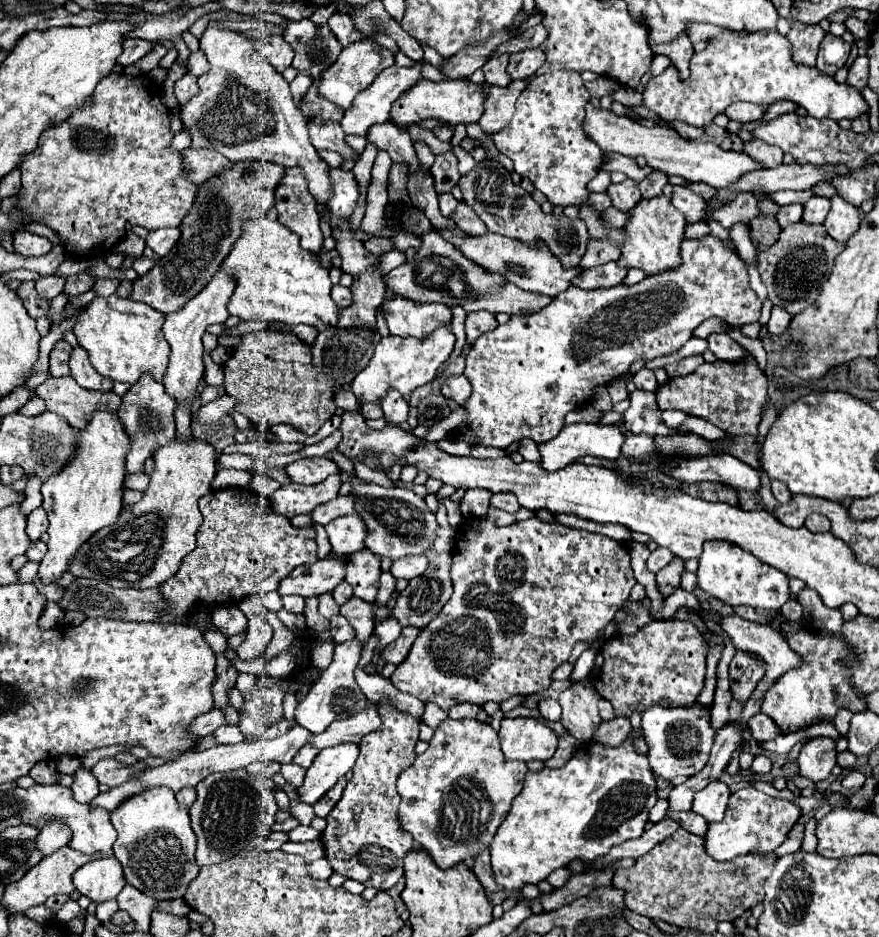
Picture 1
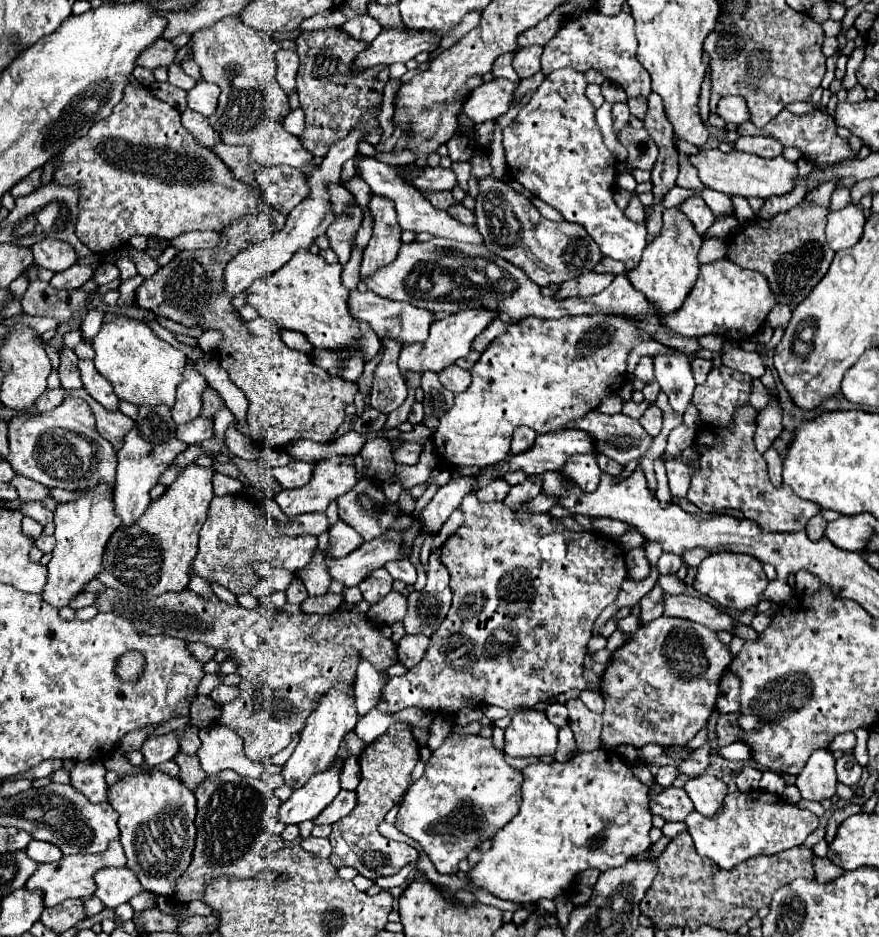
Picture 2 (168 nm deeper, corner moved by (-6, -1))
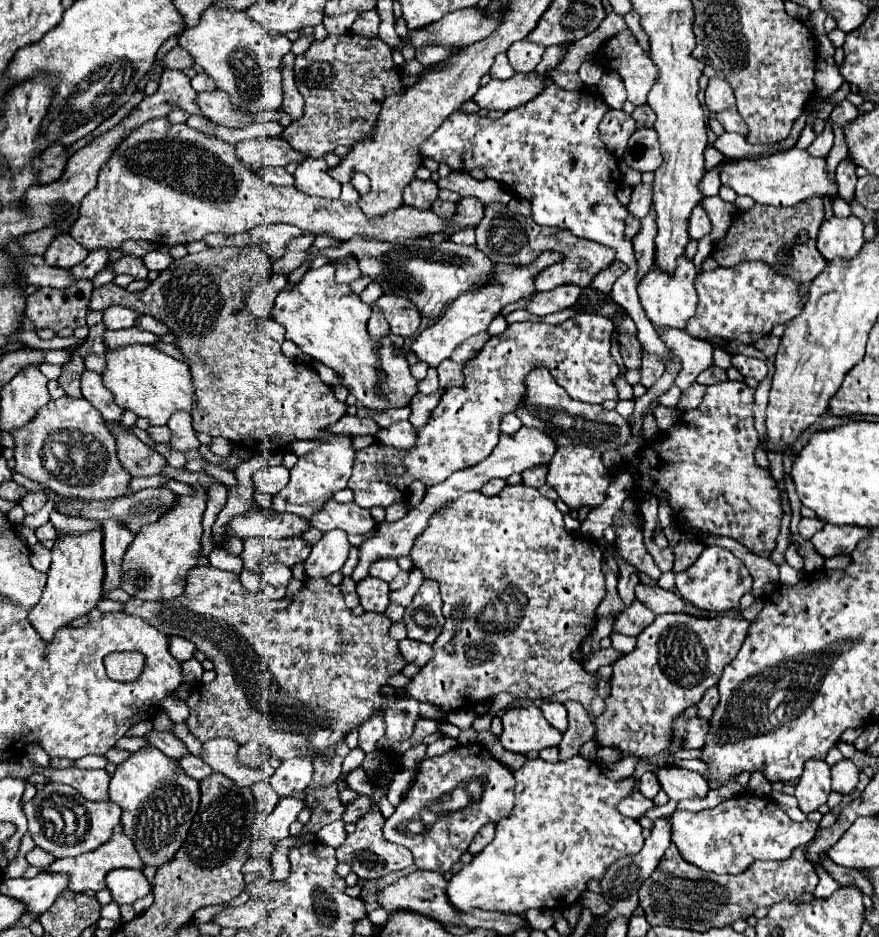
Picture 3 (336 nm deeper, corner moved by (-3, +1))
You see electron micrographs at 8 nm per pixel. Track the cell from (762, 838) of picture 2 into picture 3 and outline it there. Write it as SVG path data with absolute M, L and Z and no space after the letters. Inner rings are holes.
M744 793L740 797L728 799L720 805L716 805L714 809L706 809L706 811L698 811L698 813L674 811L670 825L672 825L670 839L676 845L680 857L684 861L688 861L704 871L712 871L712 873L744 873L756 859L772 859L772 861L788 859L796 847L812 841L812 837L818 829L818 825L812 821L794 823L772 799L756 797L754 793Z

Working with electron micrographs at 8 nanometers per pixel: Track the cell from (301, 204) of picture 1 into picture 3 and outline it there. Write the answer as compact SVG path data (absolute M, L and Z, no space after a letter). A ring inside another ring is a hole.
M262 167L258 175L272 185L292 185L294 183L294 177L284 167Z

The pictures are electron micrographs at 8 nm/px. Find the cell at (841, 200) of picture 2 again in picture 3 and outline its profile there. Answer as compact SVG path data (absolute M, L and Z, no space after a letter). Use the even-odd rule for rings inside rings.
M848 155L838 167L836 167L836 183L838 183L838 191L840 197L844 201L852 201L854 199L854 187L856 187L856 165L852 161L852 157Z

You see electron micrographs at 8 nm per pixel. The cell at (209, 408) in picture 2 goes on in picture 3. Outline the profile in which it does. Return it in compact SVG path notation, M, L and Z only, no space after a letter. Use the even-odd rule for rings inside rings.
M260 245L218 247L196 255L186 255L176 259L156 281L150 283L148 289L140 293L128 293L114 283L94 289L88 309L104 311L112 305L122 305L136 313L156 317L176 335L176 347L182 351L192 371L192 383L198 395L196 411L192 413L194 431L212 437L226 437L234 443L244 443L246 439L266 439L274 447L282 447L298 439L314 439L324 427L336 423L346 413L346 405L334 397L332 389L320 381L312 367L292 363L288 357L284 357L276 341L272 341L268 335L260 335L260 321L248 313L244 301L248 299L250 291L272 273L272 261L266 257ZM126 295L132 295L134 301L128 301Z

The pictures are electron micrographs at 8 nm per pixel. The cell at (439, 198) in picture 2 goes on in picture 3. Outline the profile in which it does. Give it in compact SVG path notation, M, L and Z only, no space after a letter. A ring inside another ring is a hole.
M412 179L410 185L404 189L404 203L418 209L430 209L436 197L438 197L438 187L434 181Z

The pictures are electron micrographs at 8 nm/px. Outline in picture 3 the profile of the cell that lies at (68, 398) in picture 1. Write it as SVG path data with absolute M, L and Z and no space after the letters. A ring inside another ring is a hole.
M112 423L108 427L118 443L118 459L132 477L152 477L162 473L162 469L168 465L158 451L142 443L136 435L128 433L120 423Z

